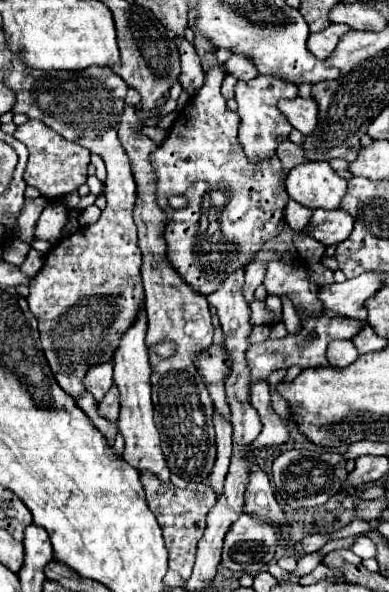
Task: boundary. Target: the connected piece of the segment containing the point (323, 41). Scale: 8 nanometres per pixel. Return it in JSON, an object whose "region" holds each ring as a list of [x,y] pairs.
{"region":[[[330,24],[330,28],[324,28],[322,32],[312,32],[312,34],[308,36],[308,42],[306,42],[306,44],[308,44],[308,50],[310,50],[318,60],[326,60],[326,58],[334,52],[334,48],[336,48],[340,36],[342,36],[346,30],[348,30],[346,24]]]}

